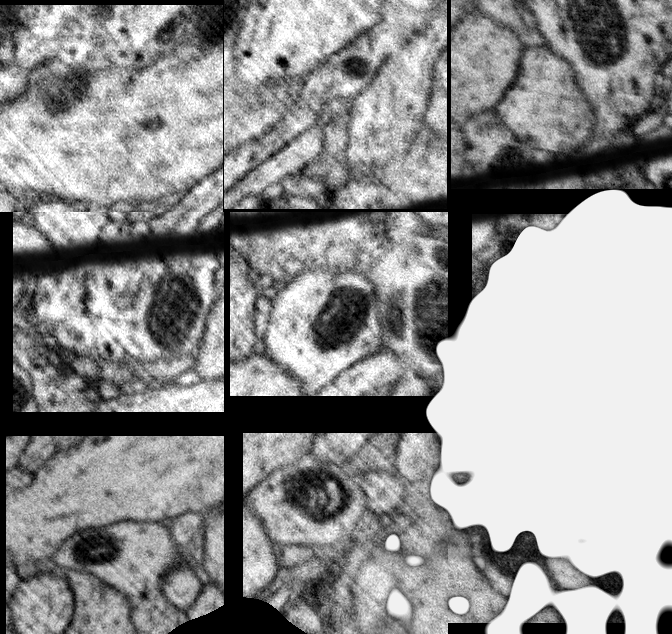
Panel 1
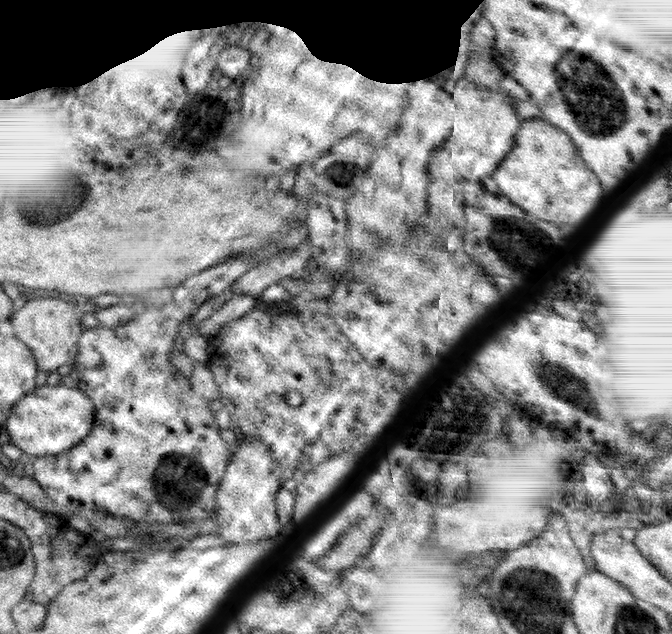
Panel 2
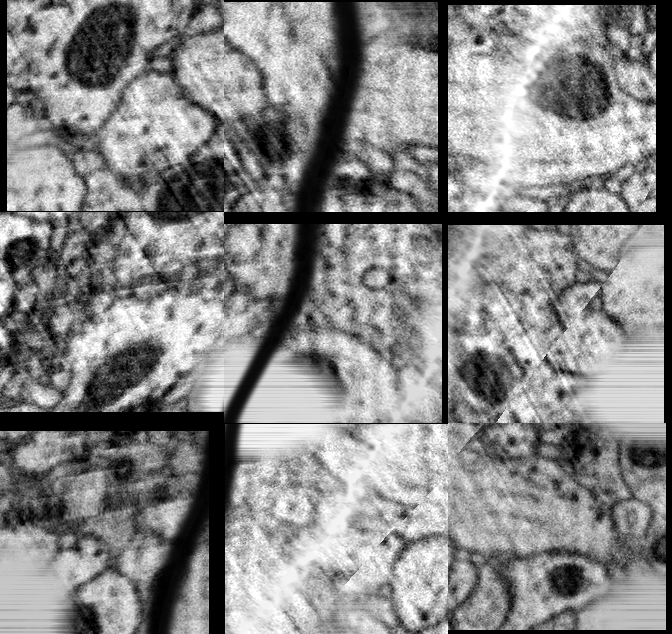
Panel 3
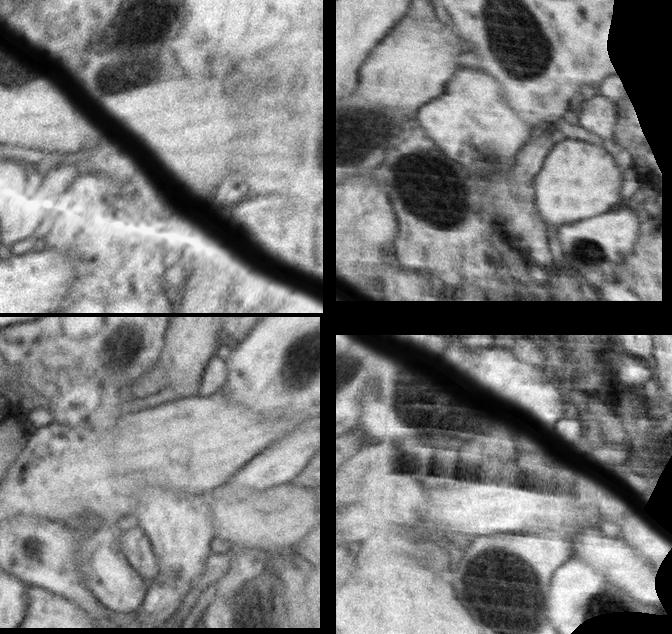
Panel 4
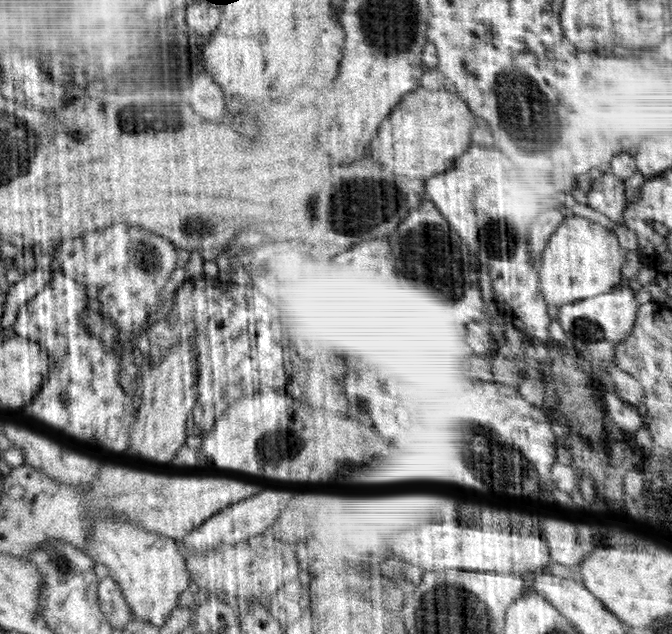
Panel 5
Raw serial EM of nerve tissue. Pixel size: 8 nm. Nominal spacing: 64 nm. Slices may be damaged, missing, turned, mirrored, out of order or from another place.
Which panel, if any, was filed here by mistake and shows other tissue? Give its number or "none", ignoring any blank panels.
none

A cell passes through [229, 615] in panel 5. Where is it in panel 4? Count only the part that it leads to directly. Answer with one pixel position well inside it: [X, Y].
[244, 565]

